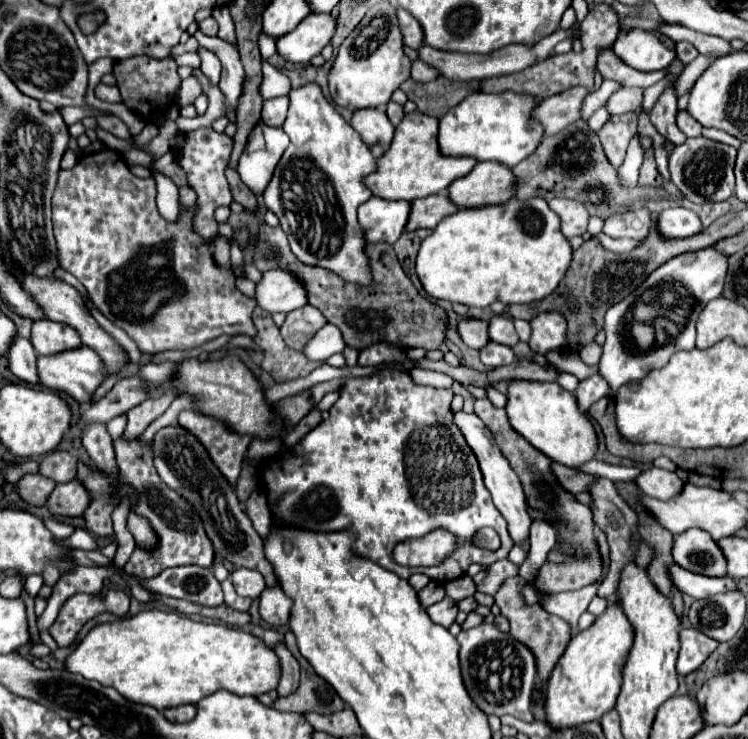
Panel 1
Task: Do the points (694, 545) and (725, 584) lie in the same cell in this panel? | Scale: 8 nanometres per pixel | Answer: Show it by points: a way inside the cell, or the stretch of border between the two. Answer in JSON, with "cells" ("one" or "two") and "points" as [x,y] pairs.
{"cells":"two","points":[[673,563],[679,564],[682,568],[685,568],[690,572],[695,572],[696,574],[701,574],[707,577],[711,576],[715,578],[729,576]]}

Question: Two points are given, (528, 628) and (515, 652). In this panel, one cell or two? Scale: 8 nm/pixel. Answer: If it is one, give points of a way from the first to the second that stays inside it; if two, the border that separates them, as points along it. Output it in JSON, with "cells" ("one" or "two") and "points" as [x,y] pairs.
{"cells":"two","points":[[509,633],[511,633],[512,638],[516,642],[524,644],[536,659],[537,683],[535,683],[535,691]]}

